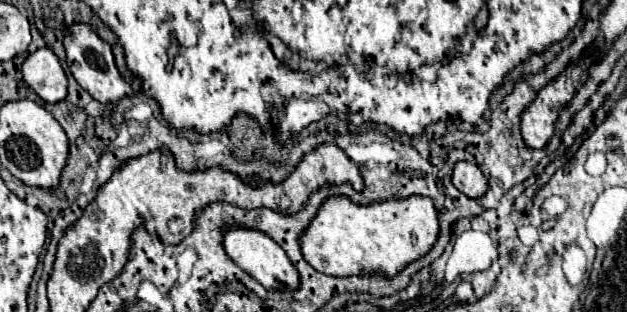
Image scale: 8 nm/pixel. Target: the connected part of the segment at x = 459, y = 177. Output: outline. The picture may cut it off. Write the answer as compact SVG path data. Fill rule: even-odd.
M458 162L452 172L454 186L468 198L480 198L488 190L488 180L476 164Z

